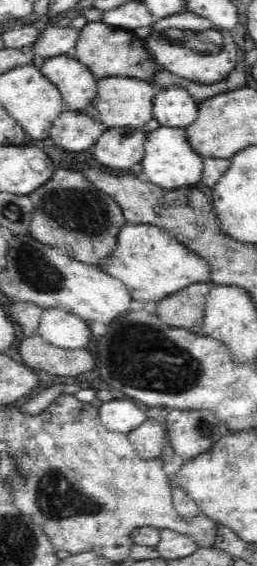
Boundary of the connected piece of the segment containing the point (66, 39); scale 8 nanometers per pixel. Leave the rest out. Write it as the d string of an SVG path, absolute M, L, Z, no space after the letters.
M49 25L33 45L36 61L41 62L58 55L71 55L79 33L75 28Z

